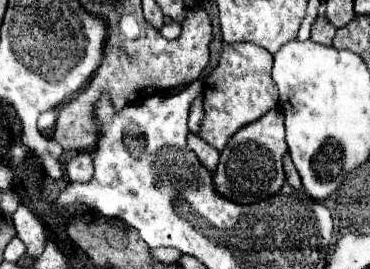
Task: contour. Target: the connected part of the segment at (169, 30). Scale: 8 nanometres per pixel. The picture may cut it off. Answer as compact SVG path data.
M166 22L166 24L160 28L160 34L162 34L164 38L168 38L168 40L174 40L174 38L178 38L178 36L182 34L182 26L180 26L178 22Z

